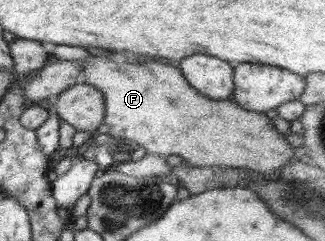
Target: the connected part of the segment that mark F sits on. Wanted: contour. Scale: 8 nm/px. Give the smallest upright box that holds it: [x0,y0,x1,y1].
[80,55,296,178]

